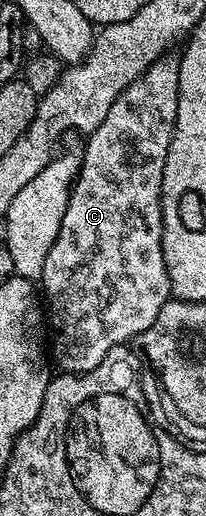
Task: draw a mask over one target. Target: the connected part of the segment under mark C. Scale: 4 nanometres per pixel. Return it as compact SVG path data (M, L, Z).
M173 52L148 66L111 104L111 112L103 116L103 124L88 135L89 143L83 146L81 170L73 181L59 236L47 252L39 279L51 331L51 358L55 366L57 361L58 371L85 374L95 368L111 348L132 343L139 332L147 332L155 324L159 308L170 301L169 265L163 260L161 189L163 164L179 112L180 67L181 59Z

